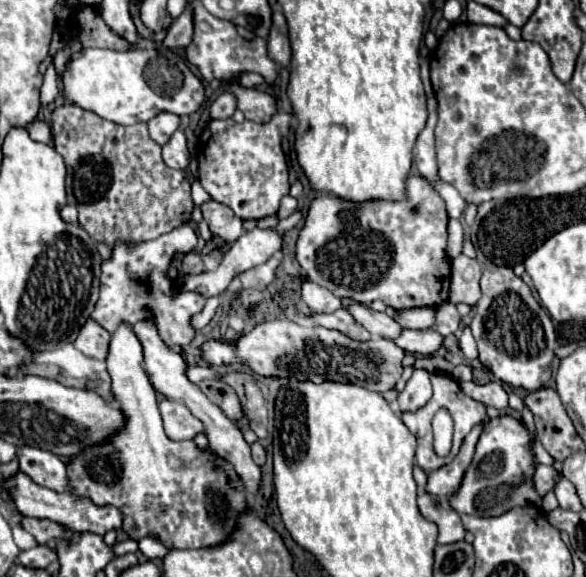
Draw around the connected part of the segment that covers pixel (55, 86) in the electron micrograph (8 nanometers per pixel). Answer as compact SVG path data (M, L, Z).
M51 62L51 64L47 66L47 70L45 70L45 74L43 74L43 86L40 88L41 104L43 104L43 106L51 104L51 102L55 100L57 92L59 92L59 76L57 76L55 66L53 66L53 62Z

